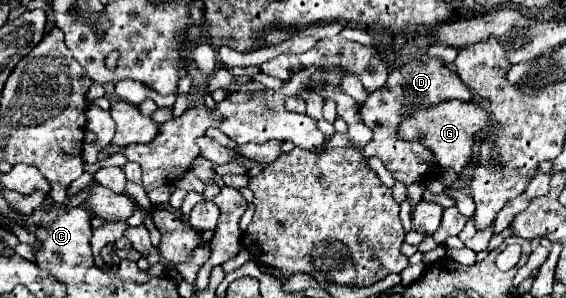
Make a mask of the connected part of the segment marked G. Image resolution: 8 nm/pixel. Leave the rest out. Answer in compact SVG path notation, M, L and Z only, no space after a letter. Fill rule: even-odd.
M441 101L437 105L417 109L411 115L405 115L397 127L397 137L401 141L419 141L435 155L439 167L451 167L459 173L471 159L471 145L475 137L479 137L487 127L489 115L477 103Z

